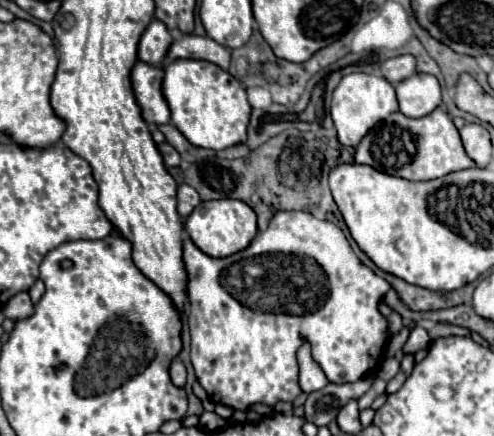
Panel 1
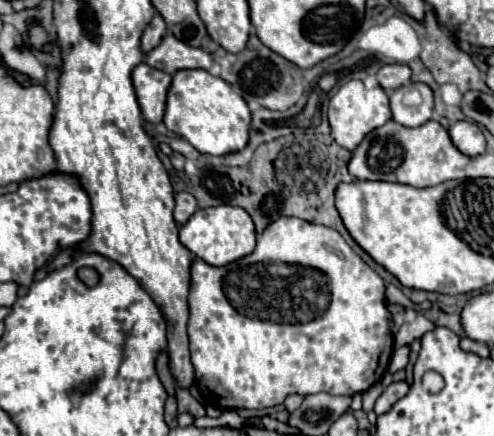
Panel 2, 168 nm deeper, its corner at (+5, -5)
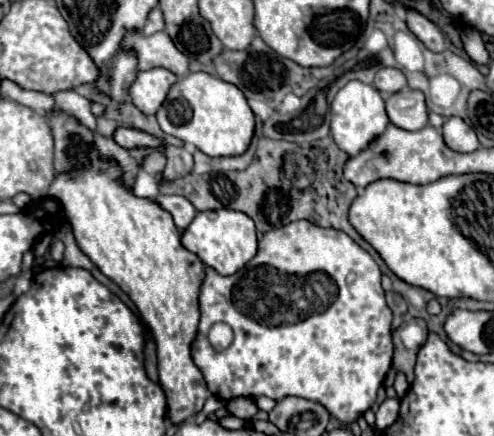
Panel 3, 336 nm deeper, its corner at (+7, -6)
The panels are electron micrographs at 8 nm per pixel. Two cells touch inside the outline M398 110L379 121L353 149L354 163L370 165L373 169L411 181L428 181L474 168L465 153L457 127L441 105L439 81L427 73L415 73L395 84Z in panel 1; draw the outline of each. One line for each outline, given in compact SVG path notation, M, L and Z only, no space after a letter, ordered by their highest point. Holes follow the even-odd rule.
M415 73L395 84L398 110L406 117L425 117L441 105L439 81L427 73Z
M443 107L418 118L406 117L397 110L372 127L353 152L354 163L370 165L377 171L411 181L428 181L475 167L465 153L457 127Z

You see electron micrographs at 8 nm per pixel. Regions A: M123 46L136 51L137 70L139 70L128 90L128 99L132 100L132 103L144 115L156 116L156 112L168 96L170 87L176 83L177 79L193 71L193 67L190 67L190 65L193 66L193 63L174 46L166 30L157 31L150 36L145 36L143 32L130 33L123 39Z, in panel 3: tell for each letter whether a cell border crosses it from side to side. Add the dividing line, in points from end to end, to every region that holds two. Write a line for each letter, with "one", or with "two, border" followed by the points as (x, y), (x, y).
A: two, border (139, 71), (162, 66), (179, 77)

